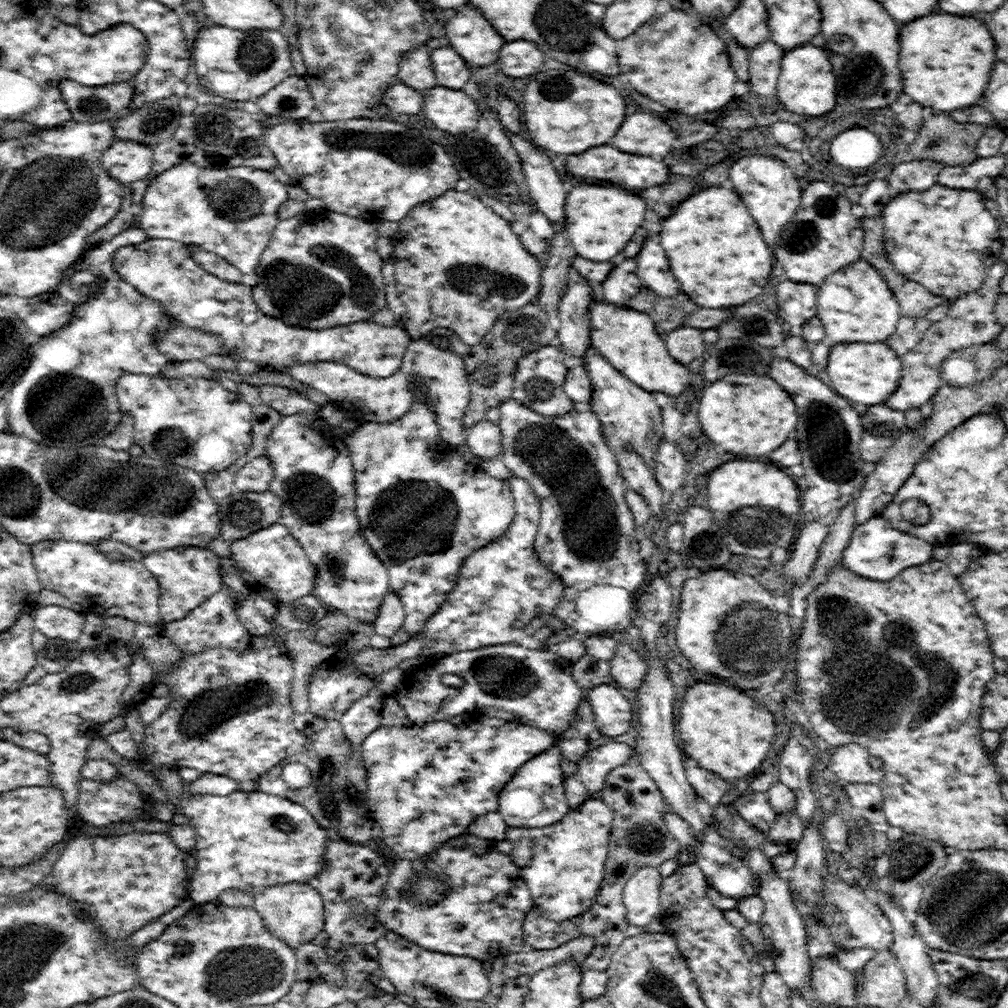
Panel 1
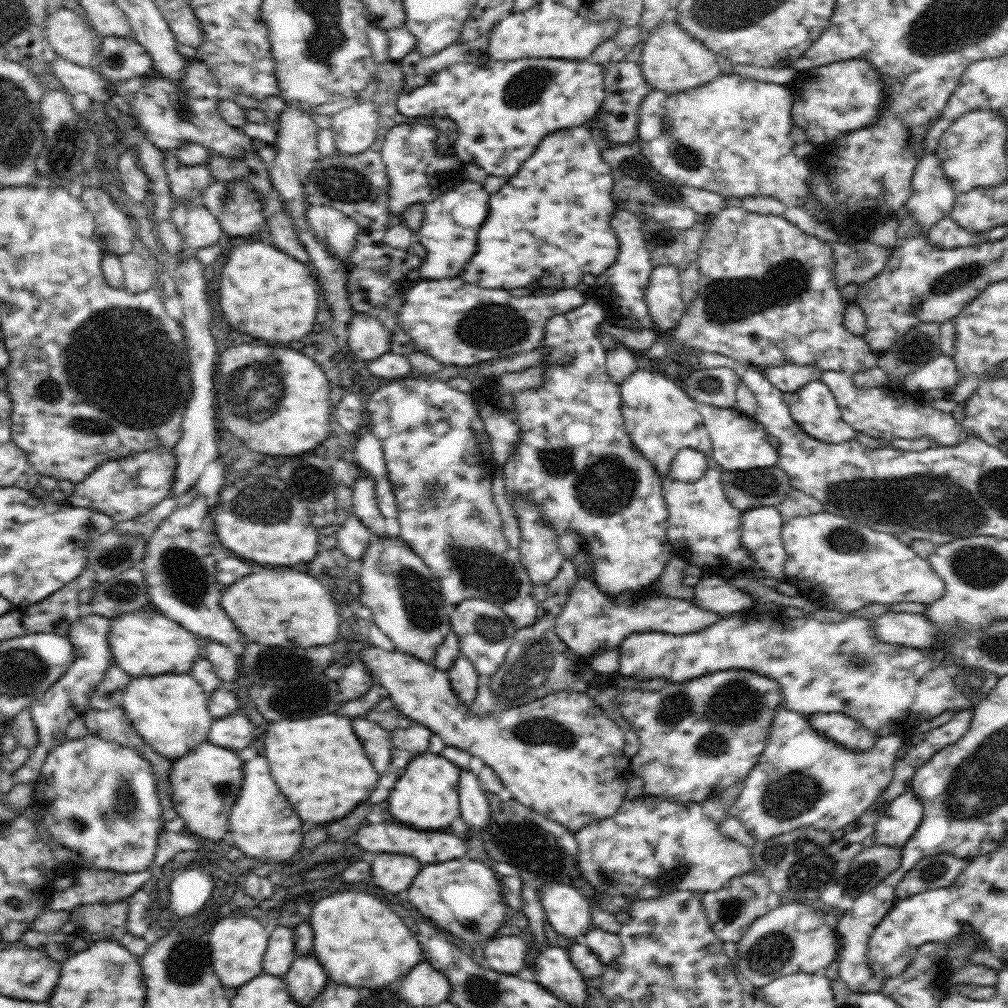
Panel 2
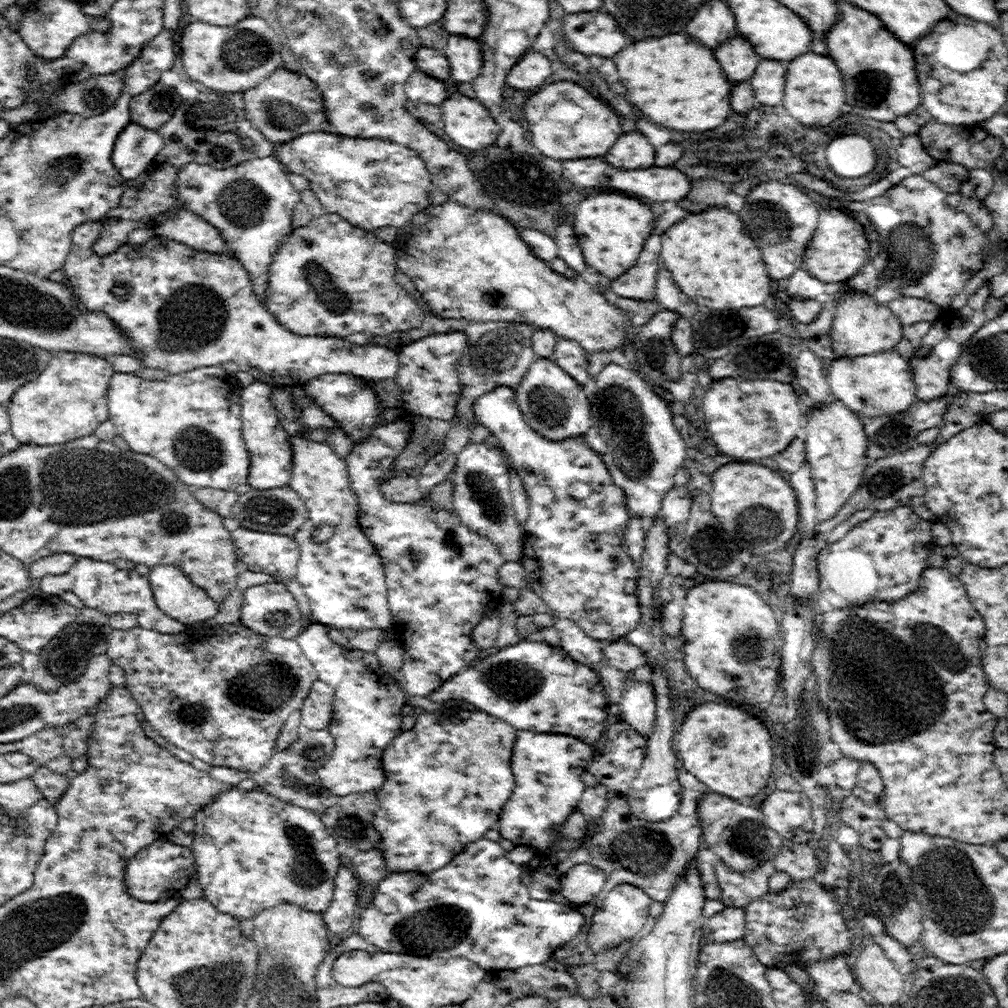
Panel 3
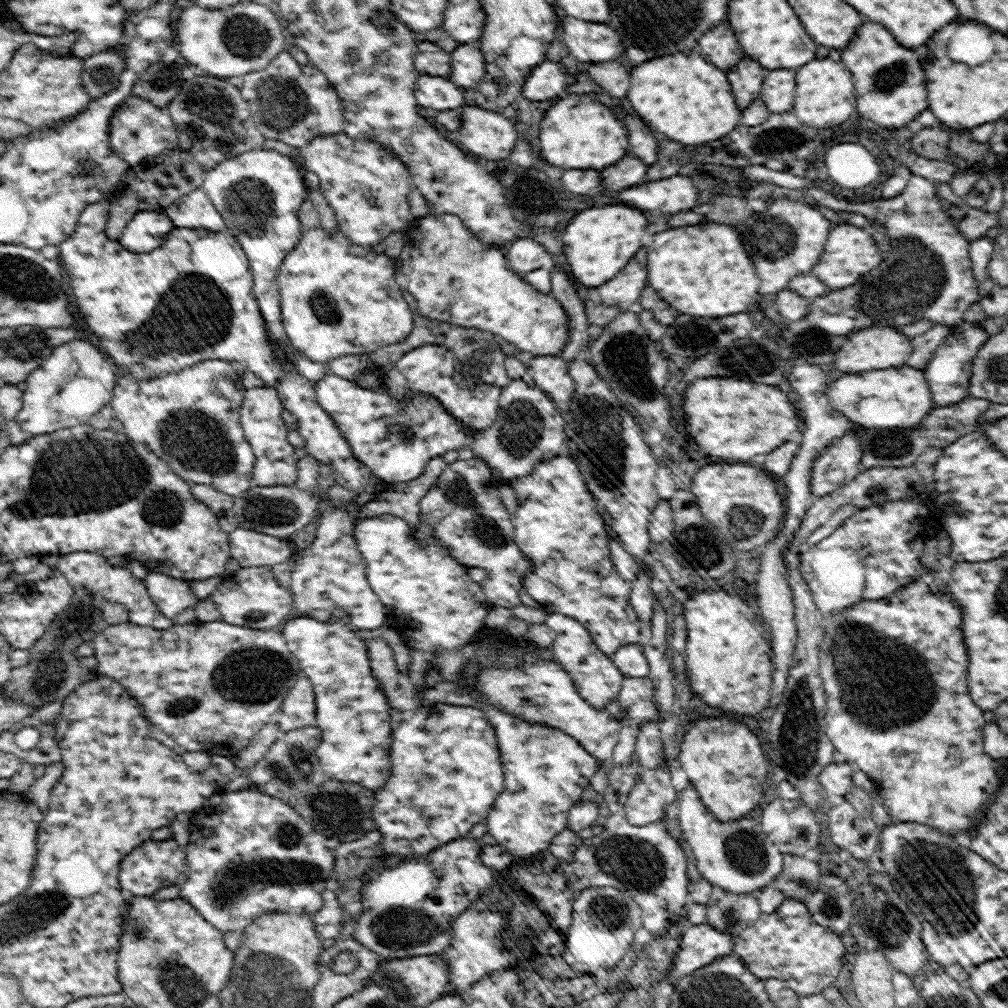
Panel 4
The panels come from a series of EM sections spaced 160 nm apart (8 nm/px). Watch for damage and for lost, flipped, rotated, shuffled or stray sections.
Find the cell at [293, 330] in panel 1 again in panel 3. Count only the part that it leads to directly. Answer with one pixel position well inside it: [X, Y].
[183, 309]

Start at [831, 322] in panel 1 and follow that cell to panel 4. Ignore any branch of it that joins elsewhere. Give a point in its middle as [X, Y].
[877, 347]

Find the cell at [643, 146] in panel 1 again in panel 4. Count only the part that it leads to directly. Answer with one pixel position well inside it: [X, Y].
[629, 172]

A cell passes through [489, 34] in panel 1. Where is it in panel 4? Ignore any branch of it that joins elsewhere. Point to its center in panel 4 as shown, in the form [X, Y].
[469, 64]

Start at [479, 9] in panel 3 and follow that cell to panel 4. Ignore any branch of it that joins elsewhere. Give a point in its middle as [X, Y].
[464, 22]

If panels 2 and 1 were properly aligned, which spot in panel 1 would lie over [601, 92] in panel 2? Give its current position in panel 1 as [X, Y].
[367, 905]

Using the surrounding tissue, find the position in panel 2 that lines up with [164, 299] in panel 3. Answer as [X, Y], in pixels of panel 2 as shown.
[889, 673]

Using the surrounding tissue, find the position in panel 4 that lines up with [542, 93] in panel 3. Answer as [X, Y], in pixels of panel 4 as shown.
[555, 100]

